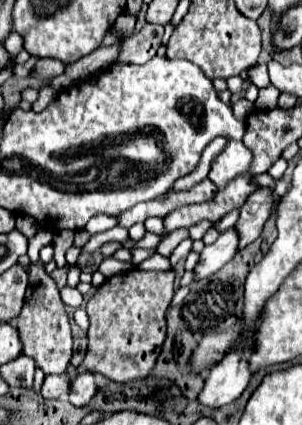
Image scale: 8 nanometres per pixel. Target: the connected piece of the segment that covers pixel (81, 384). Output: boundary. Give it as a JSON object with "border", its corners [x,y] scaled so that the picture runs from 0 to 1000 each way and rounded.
{"border":[[[285,875],[272,885],[252,885],[238,894],[238,908],[232,908],[232,951],[238,955],[285,955],[305,932],[318,927],[318,908],[311,908],[311,880]]]}

